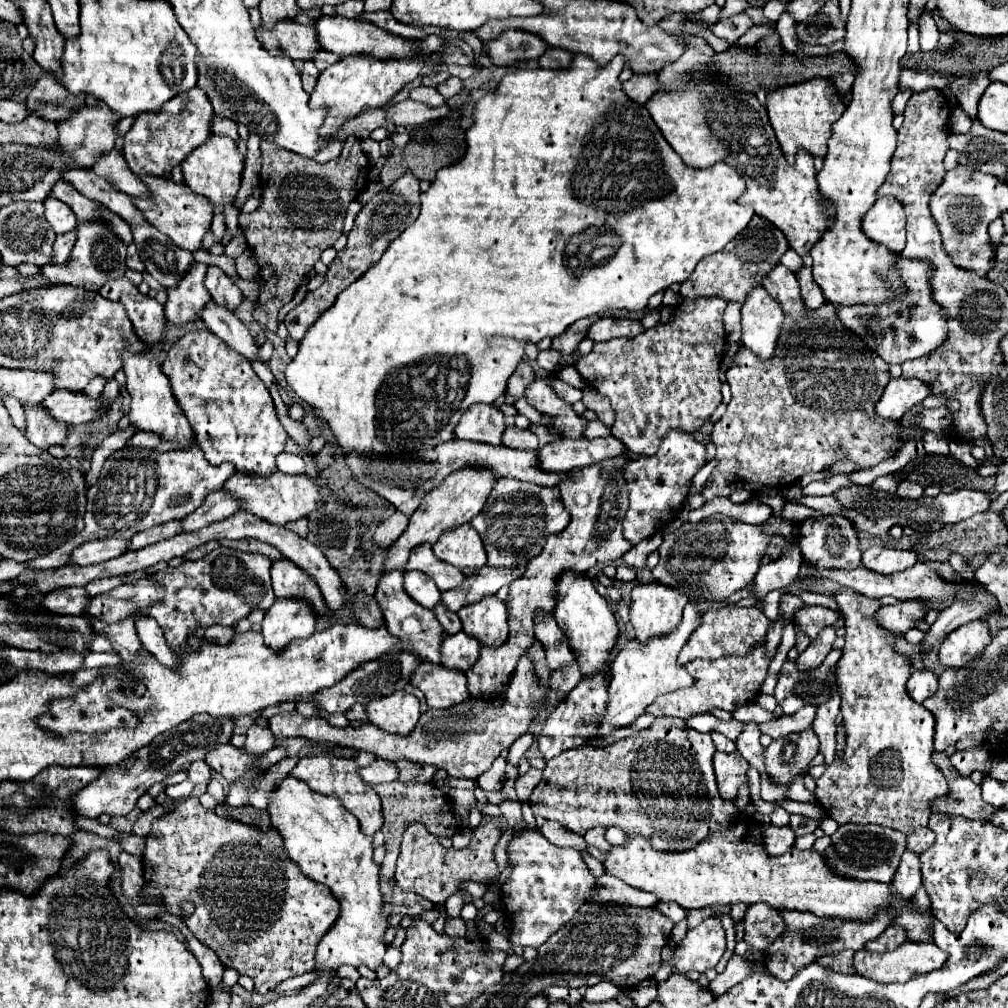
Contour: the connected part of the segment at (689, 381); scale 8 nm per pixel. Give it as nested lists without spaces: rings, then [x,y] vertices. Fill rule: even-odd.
[[[720,297],[684,299],[676,307],[672,321],[660,323],[630,339],[622,337],[622,339],[596,343],[592,351],[578,361],[580,375],[594,389],[598,389],[602,395],[610,399],[612,409],[616,413],[612,435],[620,439],[632,453],[642,453],[646,457],[654,455],[660,441],[670,429],[696,433],[710,419],[714,409],[722,403],[718,373],[726,345],[726,333],[722,325],[722,315],[726,305],[728,303]]]

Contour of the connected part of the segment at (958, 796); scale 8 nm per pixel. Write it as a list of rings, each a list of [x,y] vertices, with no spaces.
[[[938,753],[936,765],[944,771],[946,781],[950,785],[950,791],[946,797],[940,797],[938,801],[934,801],[934,813],[942,811],[942,813],[950,813],[950,815],[962,815],[968,819],[990,819],[994,817],[994,813],[998,809],[994,809],[994,805],[986,805],[986,801],[982,801],[980,795],[980,785],[976,785],[970,777],[962,777],[948,761],[948,757],[942,753]]]

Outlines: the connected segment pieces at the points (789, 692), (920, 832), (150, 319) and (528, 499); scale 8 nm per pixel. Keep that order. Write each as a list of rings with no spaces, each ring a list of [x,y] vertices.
[[[832,649],[822,665],[814,671],[800,673],[794,661],[784,661],[774,697],[786,715],[796,713],[804,705],[822,705],[830,697],[830,667],[840,659],[840,649]]]
[[[922,827],[922,829],[916,829],[908,835],[906,839],[906,849],[912,849],[916,853],[924,853],[934,841],[934,831],[928,829],[928,827]]]
[[[118,277],[114,281],[108,281],[106,285],[102,285],[98,293],[106,299],[124,305],[130,321],[134,323],[138,337],[142,337],[146,343],[158,347],[160,343],[166,341],[164,307],[150,295],[142,295],[128,277]]]
[[[512,477],[500,479],[490,493],[488,503],[482,513],[470,521],[478,529],[484,549],[488,553],[488,565],[512,567],[524,559],[536,557],[546,543],[546,535],[562,531],[570,523],[570,515],[562,505],[558,487],[542,487],[534,483],[524,483]]]

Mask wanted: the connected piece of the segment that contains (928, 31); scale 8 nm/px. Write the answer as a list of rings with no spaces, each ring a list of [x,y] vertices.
[[[924,13],[918,21],[920,25],[920,47],[922,49],[936,49],[938,45],[938,29],[936,29],[936,23],[934,23],[934,17],[932,13]]]

